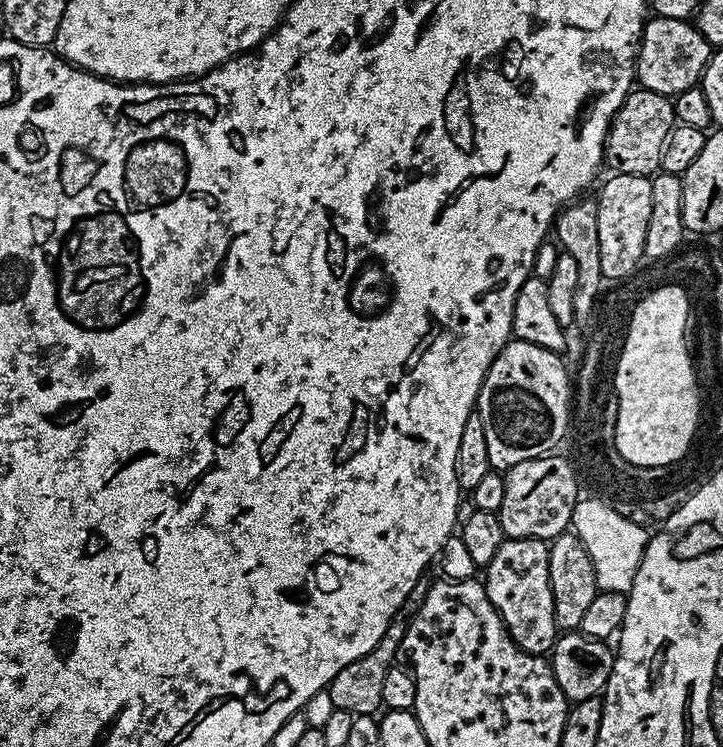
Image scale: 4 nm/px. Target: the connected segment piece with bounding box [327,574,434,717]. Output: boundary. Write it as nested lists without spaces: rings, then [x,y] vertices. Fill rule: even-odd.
[[[425,574],[418,578],[414,590],[410,590],[406,602],[402,602],[402,606],[394,614],[390,626],[386,626],[386,634],[382,634],[382,638],[378,638],[378,646],[374,646],[374,650],[370,650],[370,654],[350,662],[350,666],[342,666],[342,670],[338,670],[338,674],[334,674],[334,678],[327,687],[334,708],[346,710],[352,713],[353,717],[373,715],[381,711],[382,682],[386,679],[386,670],[390,670],[397,663],[396,656],[398,657],[400,652],[402,638],[406,638],[406,630],[410,626],[414,614],[418,614],[422,602],[426,602],[426,594],[434,583],[433,577],[430,577],[431,575]]]

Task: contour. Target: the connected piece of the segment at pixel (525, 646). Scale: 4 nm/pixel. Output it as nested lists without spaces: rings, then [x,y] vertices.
[[[505,538],[498,554],[486,565],[482,583],[490,602],[500,611],[510,638],[518,647],[535,656],[547,657],[556,645],[558,629],[554,618],[554,594],[550,584],[549,545],[543,540]]]

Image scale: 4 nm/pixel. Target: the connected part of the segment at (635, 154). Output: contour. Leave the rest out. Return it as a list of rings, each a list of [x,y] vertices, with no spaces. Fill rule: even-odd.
[[[640,88],[630,92],[608,130],[608,141],[604,143],[604,164],[607,167],[612,167],[611,171],[613,173],[621,172],[622,174],[638,174],[639,176],[651,177],[661,171],[662,150],[677,123],[676,105],[669,97],[651,92],[648,88]]]

